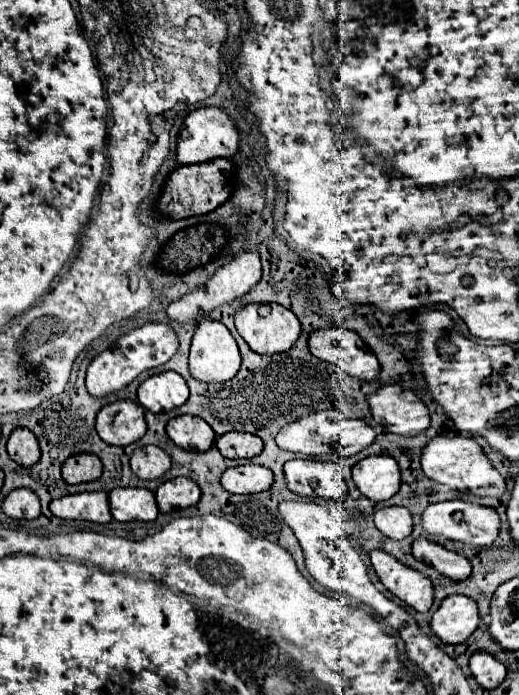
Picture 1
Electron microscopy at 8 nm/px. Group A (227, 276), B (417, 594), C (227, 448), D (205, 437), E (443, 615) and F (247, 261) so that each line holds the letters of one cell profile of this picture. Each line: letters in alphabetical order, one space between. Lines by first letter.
A F
B
C
D
E

